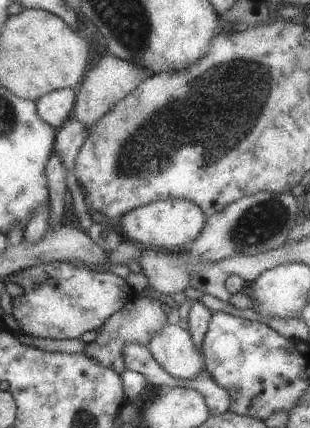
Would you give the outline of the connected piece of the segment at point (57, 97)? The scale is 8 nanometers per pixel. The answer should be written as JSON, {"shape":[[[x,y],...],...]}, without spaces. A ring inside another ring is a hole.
{"shape":[[[69,87],[47,91],[34,100],[37,116],[58,129],[72,114],[75,90]]]}

